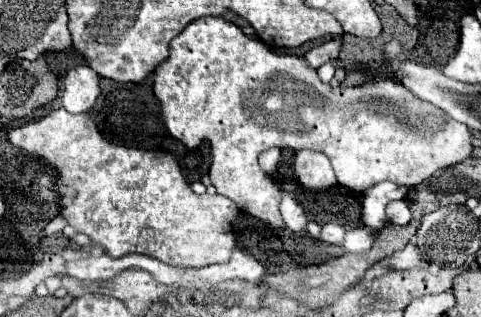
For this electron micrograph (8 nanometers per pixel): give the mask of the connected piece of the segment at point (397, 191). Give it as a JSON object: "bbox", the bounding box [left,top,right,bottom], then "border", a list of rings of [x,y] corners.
{"bbox":[362,183,406,229],"border":[[[380,183],[366,189],[362,202],[362,223],[372,229],[382,229],[388,223],[384,213],[386,203],[394,199],[404,199],[406,191],[406,187],[398,187],[394,183]]]}

